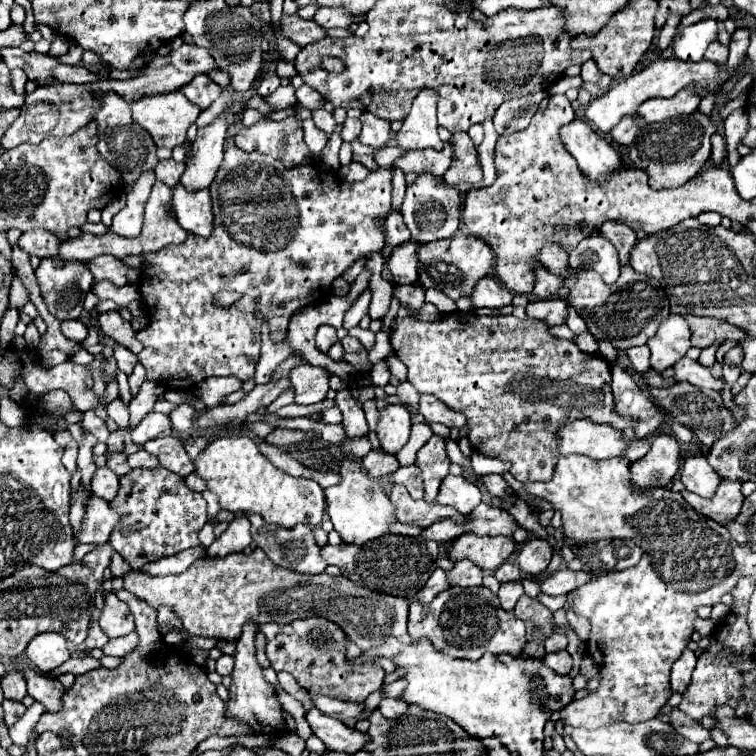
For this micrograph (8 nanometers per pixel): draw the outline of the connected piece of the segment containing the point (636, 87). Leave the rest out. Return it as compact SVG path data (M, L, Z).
M656 59L646 69L642 69L640 73L636 73L636 75L632 75L628 79L622 79L620 83L610 87L610 91L606 91L602 97L592 99L588 103L588 107L584 109L584 115L586 115L588 121L592 121L596 125L596 129L600 133L608 133L624 115L636 115L638 107L644 101L648 101L648 99L654 99L654 97L674 97L688 83L694 83L698 95L704 97L708 93L712 93L714 89L722 87L724 81L732 79L734 75L736 75L736 71L728 73L726 67L718 67L712 61L686 63L686 61L680 61L680 59Z

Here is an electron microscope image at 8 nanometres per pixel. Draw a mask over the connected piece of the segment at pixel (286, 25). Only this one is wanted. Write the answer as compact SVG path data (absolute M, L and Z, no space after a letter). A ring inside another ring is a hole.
M282 15L280 27L284 37L292 39L300 47L306 47L308 43L316 43L326 37L324 27L320 27L316 21L306 21L300 15Z

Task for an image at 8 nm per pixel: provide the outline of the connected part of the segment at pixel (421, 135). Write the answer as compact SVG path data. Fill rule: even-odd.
M424 89L412 103L410 113L404 119L402 129L396 133L396 143L402 149L442 149L444 143L438 137L438 95L432 89Z

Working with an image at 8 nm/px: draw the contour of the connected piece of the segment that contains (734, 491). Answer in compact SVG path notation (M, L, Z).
M722 479L722 483L718 485L718 491L712 499L704 499L698 497L690 491L680 491L680 495L690 503L690 507L694 507L698 513L718 521L718 523L726 523L730 519L734 519L742 507L744 495L740 491L742 481L730 481L730 479Z

